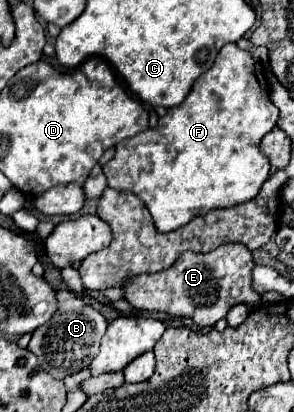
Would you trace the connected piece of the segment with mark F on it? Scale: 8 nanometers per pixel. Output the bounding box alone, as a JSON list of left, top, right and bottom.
[104,42,278,232]

